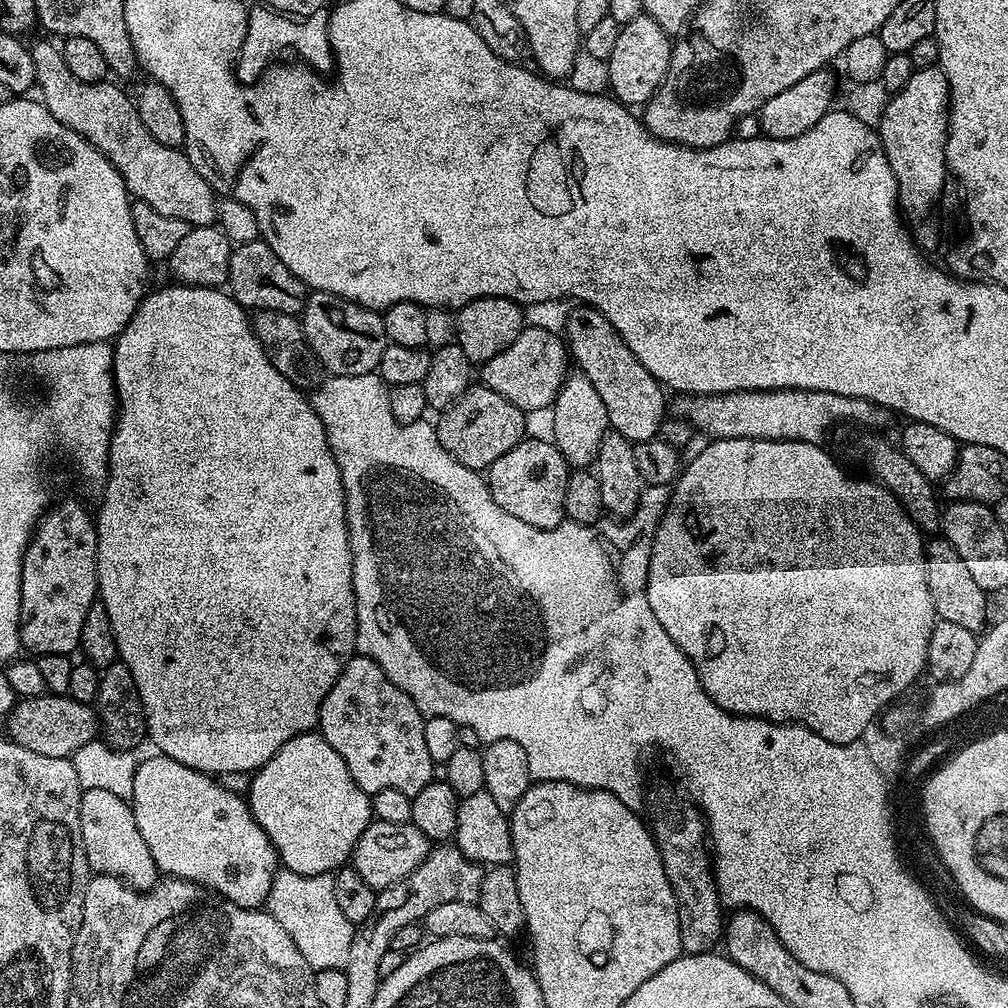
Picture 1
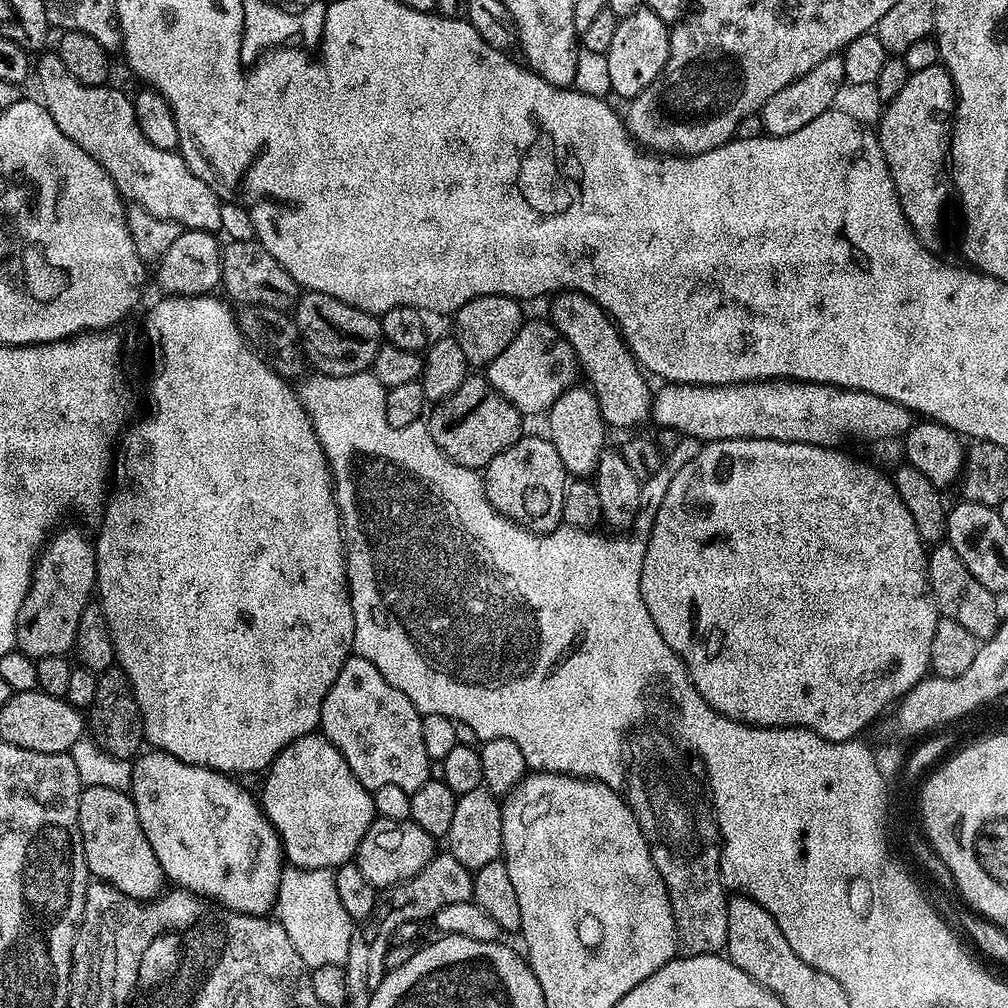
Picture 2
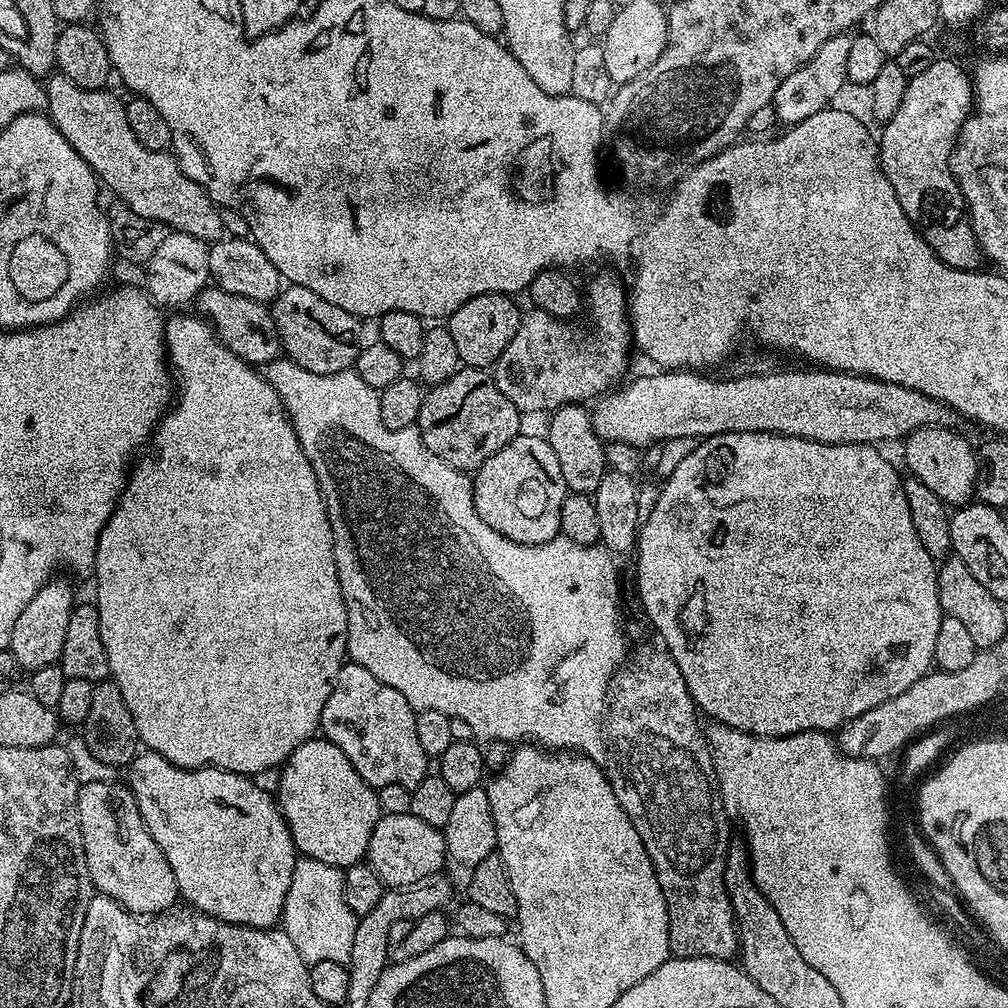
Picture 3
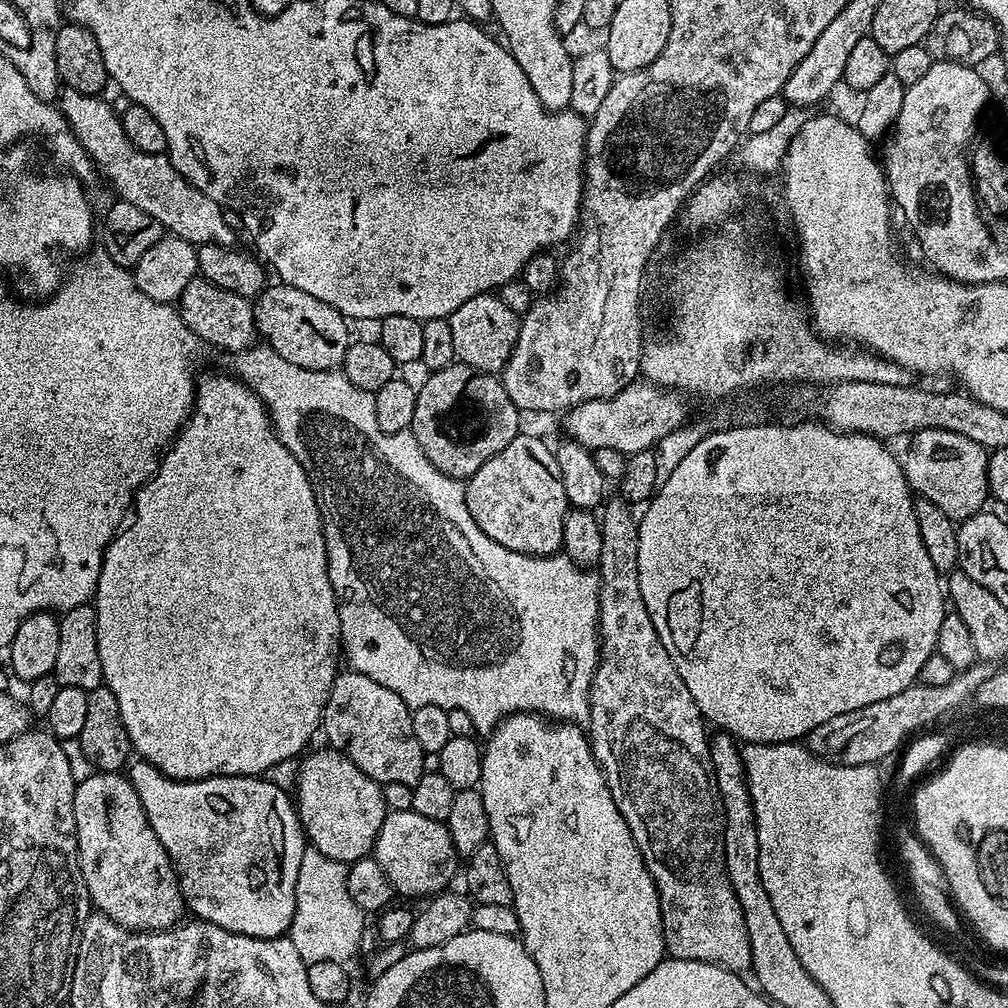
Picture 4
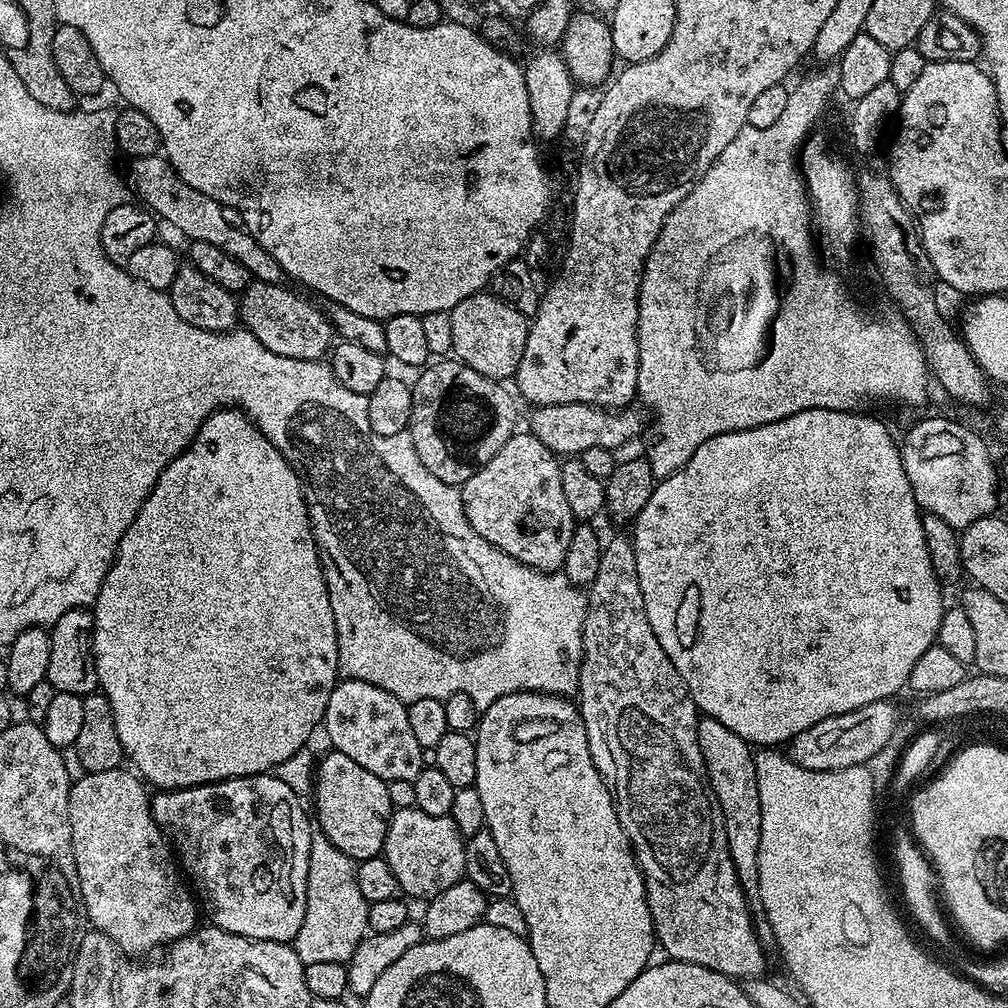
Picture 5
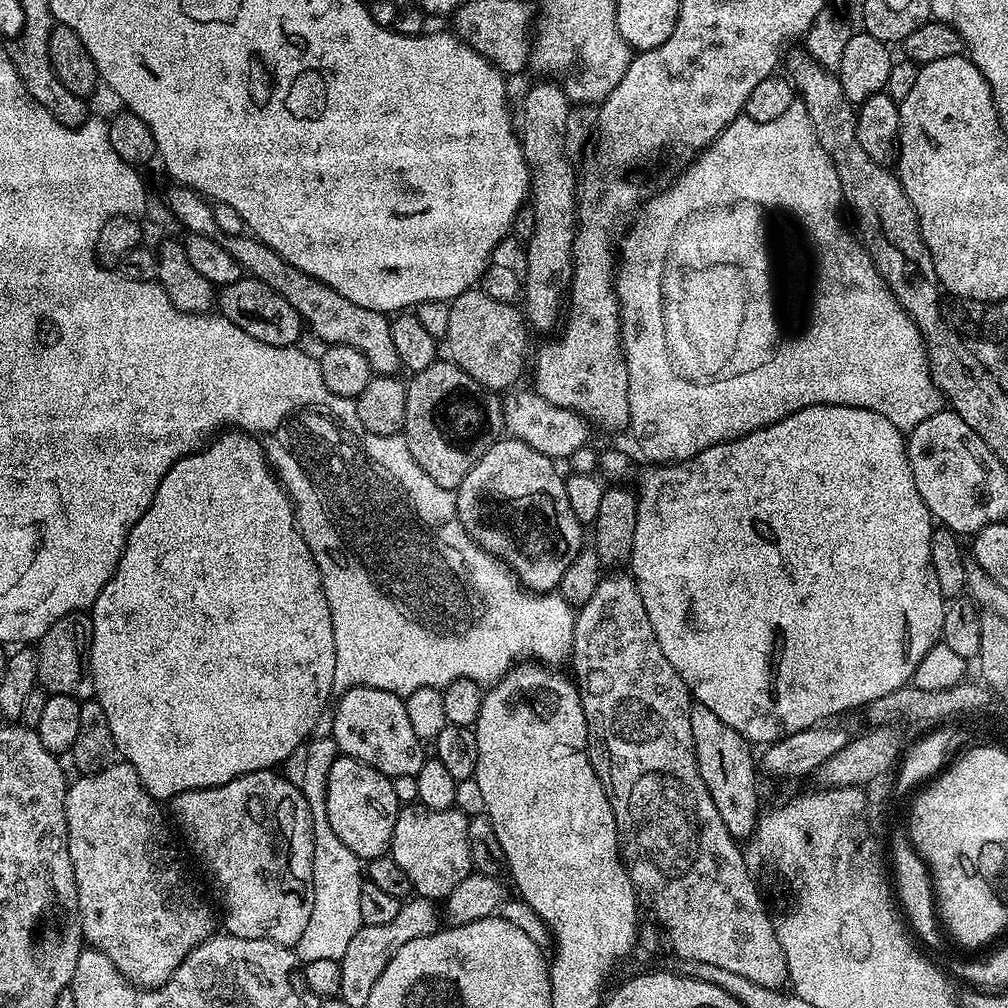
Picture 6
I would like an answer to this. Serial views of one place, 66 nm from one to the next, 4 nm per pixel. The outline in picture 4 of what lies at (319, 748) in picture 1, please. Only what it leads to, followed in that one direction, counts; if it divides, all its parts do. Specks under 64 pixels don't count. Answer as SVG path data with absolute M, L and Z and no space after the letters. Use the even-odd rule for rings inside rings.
M323 747L317 752L309 751L299 761L294 803L307 843L322 850L331 860L349 865L375 849L378 830L382 830L382 822L390 809L384 803L381 785L362 774L362 770L358 770L358 766L337 748Z

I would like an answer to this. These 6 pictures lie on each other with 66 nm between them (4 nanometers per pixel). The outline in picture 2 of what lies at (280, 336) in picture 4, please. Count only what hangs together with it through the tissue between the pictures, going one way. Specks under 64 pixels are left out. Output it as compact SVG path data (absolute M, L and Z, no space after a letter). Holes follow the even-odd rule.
M305 291L294 305L294 319L296 329L300 332L300 342L304 349L307 363L312 364L317 373L325 376L345 376L358 374L371 369L372 359L380 349L382 337L380 322L373 313L363 312L354 306L346 306L346 302L338 302L338 298L330 298L330 294Z

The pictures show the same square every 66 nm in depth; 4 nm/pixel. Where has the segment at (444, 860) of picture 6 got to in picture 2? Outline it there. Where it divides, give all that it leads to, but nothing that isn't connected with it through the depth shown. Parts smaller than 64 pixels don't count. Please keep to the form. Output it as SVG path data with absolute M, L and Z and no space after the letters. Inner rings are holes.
M373 820L370 830L362 838L356 851L354 862L366 874L366 878L378 890L400 884L404 880L414 878L437 855L437 841L426 830L413 823L412 820Z

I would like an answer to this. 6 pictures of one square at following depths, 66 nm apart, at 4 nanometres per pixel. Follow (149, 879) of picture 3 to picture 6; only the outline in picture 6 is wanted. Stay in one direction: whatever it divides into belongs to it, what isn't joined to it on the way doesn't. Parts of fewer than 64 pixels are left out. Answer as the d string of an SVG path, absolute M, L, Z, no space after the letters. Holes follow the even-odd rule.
M123 762L111 764L101 772L89 772L81 774L79 778L71 781L66 794L66 826L68 827L68 849L70 850L70 862L74 866L74 878L78 886L78 906L80 907L80 921L84 931L84 939L93 948L97 948L110 962L114 962L116 969L124 975L124 979L144 988L154 988L165 984L174 974L174 970L188 955L196 949L201 942L213 935L212 912L204 905L204 900L188 885L172 848L168 845L168 836L163 832L164 816L160 813L161 805L152 799L152 796L144 787L134 770L134 766Z

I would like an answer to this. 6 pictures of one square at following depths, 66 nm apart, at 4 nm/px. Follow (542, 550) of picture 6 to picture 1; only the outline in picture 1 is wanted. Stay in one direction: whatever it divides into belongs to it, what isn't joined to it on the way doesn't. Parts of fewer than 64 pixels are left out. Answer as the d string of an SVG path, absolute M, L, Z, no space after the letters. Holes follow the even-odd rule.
M525 438L486 469L486 479L494 502L506 514L514 514L514 518L522 518L522 522L535 528L553 528L565 519L564 495L569 471L568 461L551 439Z

